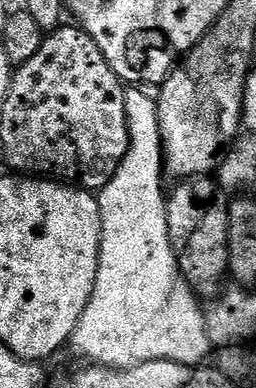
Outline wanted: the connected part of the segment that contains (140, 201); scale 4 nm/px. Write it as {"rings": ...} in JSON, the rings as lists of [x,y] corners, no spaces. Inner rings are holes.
{"rings":[[[137,84],[125,87],[129,151],[119,164],[115,176],[96,195],[101,213],[101,251],[91,300],[79,320],[71,339],[71,347],[86,363],[99,366],[138,366],[151,360],[175,360],[188,366],[202,365],[210,357],[209,337],[205,331],[205,315],[197,307],[198,295],[186,284],[177,267],[175,252],[167,232],[166,191],[161,191],[163,155],[159,112],[156,97]]]}

